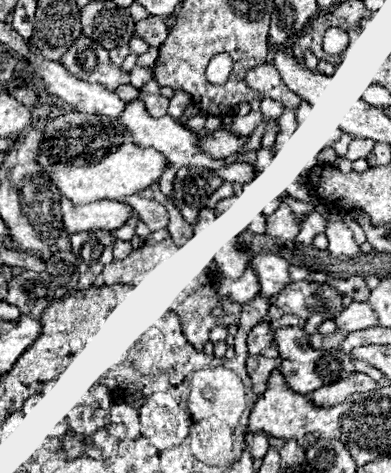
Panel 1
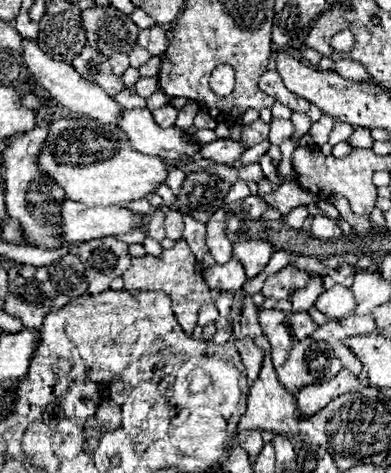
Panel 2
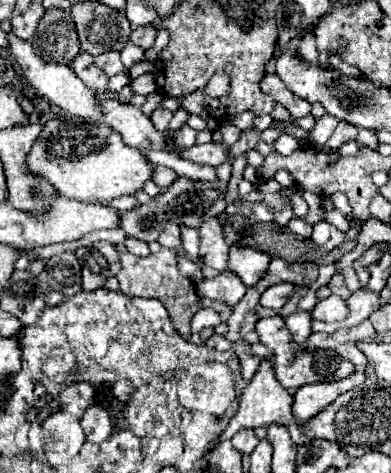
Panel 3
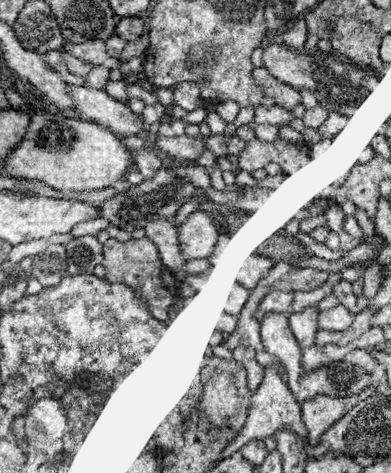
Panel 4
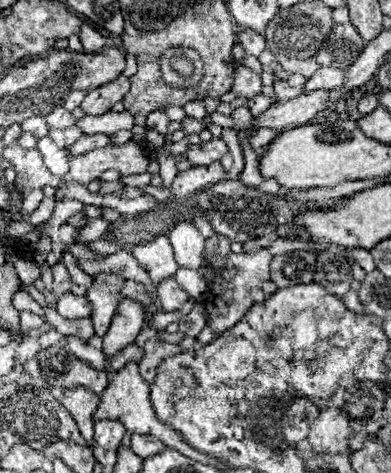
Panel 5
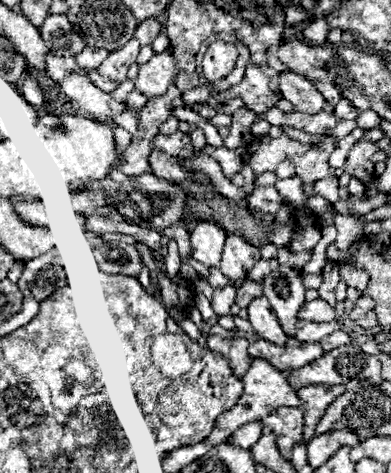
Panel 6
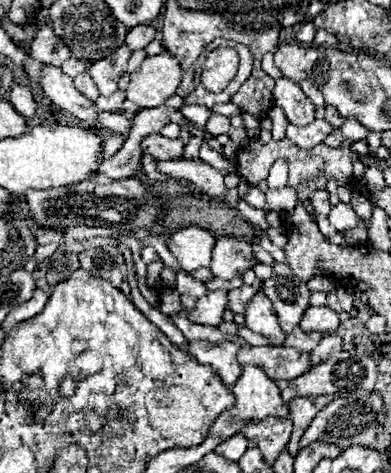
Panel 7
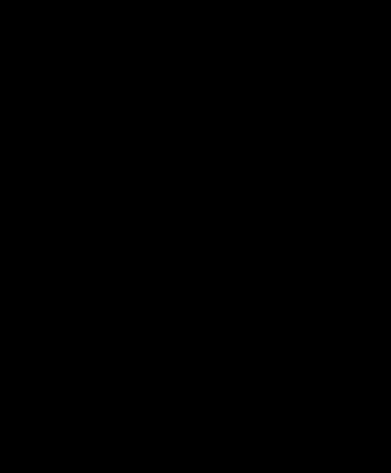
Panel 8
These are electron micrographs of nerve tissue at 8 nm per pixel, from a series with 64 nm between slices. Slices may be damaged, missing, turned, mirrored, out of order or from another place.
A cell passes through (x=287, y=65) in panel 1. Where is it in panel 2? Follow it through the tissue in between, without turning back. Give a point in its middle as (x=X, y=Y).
(x=362, y=105)

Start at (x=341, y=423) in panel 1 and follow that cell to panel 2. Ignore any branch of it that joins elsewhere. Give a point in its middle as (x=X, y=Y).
(x=352, y=432)

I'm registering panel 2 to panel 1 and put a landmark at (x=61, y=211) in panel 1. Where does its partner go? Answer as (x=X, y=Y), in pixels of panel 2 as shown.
(x=71, y=214)

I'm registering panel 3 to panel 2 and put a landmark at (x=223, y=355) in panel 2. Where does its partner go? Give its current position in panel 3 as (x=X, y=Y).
(x=223, y=359)

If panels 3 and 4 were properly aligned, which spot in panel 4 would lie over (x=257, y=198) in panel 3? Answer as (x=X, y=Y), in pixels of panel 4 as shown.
(x=245, y=189)

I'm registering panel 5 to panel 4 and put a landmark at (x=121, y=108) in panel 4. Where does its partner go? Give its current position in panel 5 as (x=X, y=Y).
(x=258, y=115)

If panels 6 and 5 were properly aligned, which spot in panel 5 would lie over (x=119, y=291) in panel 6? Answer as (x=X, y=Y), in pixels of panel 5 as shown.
(x=294, y=300)

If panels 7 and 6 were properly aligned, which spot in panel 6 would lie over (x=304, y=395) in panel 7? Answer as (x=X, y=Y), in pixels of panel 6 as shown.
(x=312, y=385)

